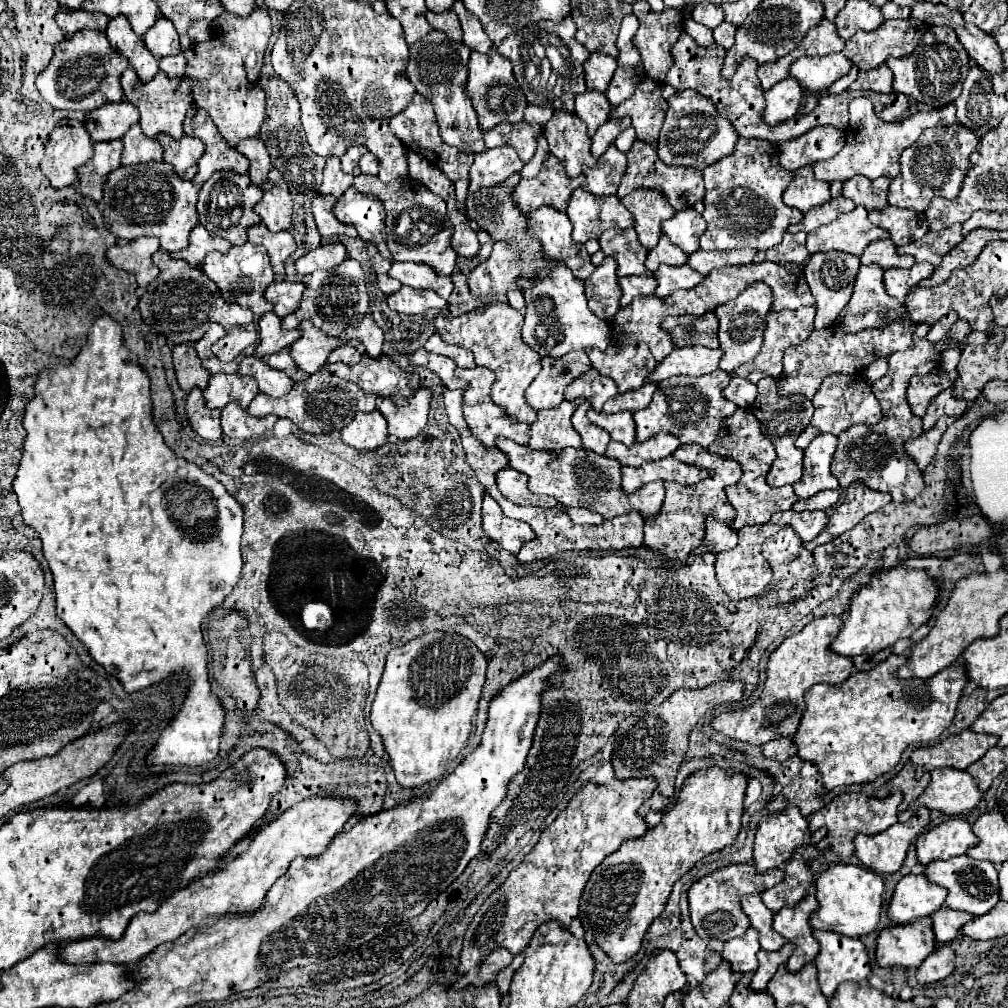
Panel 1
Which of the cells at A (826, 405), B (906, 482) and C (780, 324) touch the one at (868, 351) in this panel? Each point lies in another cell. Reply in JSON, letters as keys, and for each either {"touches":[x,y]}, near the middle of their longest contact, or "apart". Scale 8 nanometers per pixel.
{"A":{"touches":[832,374]},"B":{"touches":[909,343]},"C":{"touches":[788,348]}}

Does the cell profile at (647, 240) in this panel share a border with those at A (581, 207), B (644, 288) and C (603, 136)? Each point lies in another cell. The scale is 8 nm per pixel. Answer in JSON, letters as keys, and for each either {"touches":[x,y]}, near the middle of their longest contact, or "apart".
{"A":{"touches":[629,212]},"B":"apart","C":"apart"}

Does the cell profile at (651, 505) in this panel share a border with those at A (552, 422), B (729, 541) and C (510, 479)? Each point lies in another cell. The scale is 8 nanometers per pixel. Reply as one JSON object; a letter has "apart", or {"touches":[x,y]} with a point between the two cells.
{"A":{"touches":[554,450]},"B":"apart","C":{"touches":[529,487]}}

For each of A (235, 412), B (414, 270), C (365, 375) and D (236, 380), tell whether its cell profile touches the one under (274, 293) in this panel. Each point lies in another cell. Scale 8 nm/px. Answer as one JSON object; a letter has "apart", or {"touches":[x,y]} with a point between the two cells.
{"A":"apart","B":"apart","C":"apart","D":"apart"}

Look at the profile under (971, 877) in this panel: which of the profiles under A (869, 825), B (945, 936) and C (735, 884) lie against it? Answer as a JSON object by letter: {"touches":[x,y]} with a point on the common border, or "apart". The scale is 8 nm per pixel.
{"A":"apart","B":{"touches":[959,910]},"C":"apart"}

